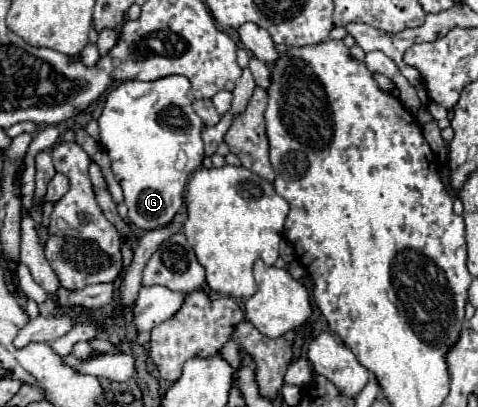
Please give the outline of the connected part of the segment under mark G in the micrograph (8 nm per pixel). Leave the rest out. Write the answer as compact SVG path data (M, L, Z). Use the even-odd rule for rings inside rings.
M170 75L156 81L126 81L110 89L100 123L100 145L112 161L112 173L124 189L124 203L128 207L128 219L142 231L164 227L182 209L182 195L190 171L202 165L202 127L204 123L192 109L190 81L182 75Z

